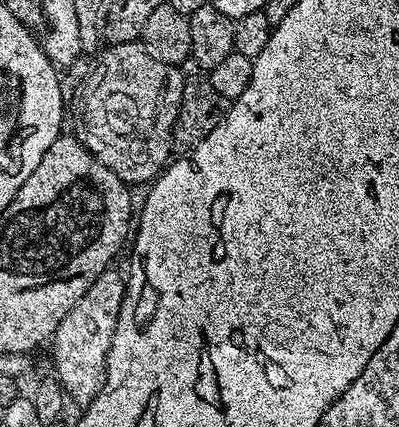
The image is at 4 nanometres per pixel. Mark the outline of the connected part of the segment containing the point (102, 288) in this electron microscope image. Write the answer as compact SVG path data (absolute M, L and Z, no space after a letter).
M115 270L105 271L99 275L97 282L93 282L93 286L89 286L89 290L85 290L85 294L81 294L81 298L77 298L77 306L73 306L73 310L61 318L61 326L57 326L53 337L54 375L63 385L72 405L89 405L103 390L109 346L113 342L113 330L117 330L117 318L126 293L124 277L119 277Z

